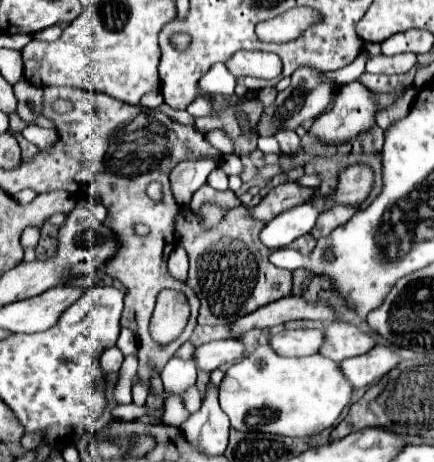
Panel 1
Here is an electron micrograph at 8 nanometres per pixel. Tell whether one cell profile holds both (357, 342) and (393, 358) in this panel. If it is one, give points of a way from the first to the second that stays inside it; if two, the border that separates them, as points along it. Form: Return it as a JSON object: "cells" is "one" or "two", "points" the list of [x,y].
{"cells":"two","points":[[339,363],[342,360],[366,354],[377,343]]}

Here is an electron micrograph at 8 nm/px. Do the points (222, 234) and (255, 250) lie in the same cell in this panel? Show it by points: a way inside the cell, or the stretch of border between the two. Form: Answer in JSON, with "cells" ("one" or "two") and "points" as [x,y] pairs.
{"cells":"one","points":[[236,230]]}

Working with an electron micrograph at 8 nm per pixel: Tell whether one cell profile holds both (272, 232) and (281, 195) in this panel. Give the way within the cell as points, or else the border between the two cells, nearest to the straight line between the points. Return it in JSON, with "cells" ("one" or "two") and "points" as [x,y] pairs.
{"cells":"two","points":[[263,223],[268,223],[270,220],[273,220],[276,216],[278,216],[278,214],[288,211],[290,208],[295,208],[300,204],[307,203]]}

